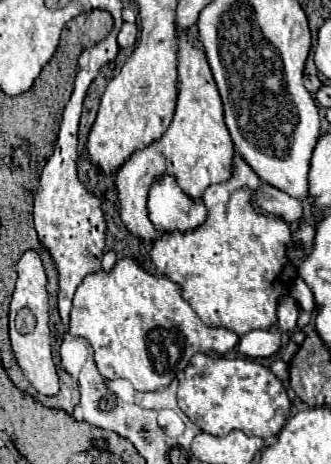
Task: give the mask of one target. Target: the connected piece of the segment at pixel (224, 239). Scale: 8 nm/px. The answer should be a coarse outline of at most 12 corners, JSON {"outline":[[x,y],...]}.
{"outline":[[236,152],[208,218],[164,234],[154,266],[208,326],[276,324],[290,228],[258,214]]}

